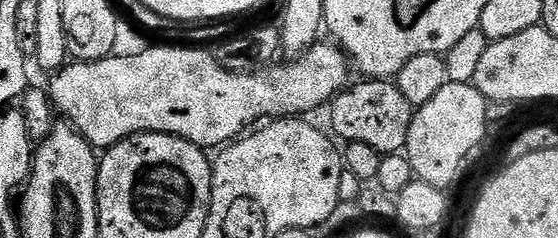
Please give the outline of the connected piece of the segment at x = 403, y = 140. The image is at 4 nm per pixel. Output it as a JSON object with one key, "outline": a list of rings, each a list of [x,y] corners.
{"outline":[[[360,80],[357,86],[352,84],[341,90],[332,99],[330,109],[331,133],[337,139],[344,138],[345,143],[370,144],[370,148],[374,148],[382,156],[399,154],[408,145],[414,107],[410,100],[406,100],[406,96],[402,96],[402,92],[398,92],[395,81]]]}

